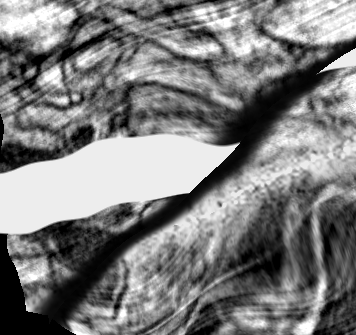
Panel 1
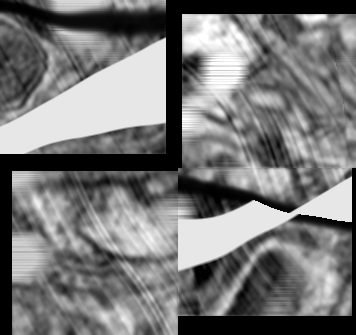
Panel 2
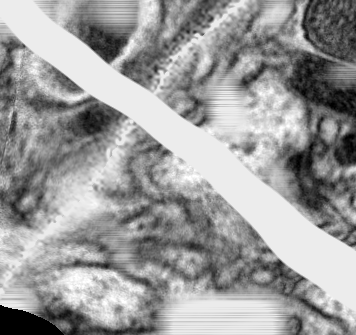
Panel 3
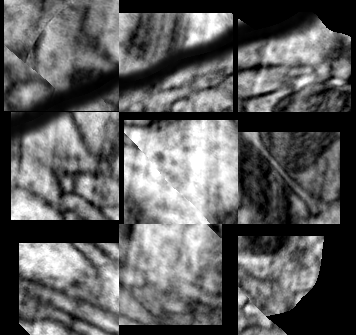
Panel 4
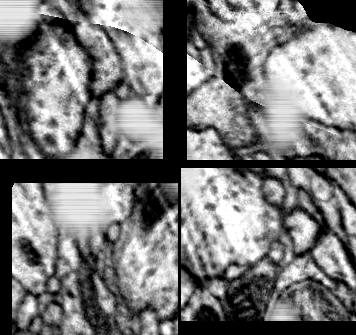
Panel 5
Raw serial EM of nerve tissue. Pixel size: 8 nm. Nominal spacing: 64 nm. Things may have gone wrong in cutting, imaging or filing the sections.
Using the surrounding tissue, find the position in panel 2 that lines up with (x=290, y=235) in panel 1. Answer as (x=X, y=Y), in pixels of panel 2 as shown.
(x=224, y=268)

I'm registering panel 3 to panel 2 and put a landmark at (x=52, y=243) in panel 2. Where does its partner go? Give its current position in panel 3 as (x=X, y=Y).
(x=170, y=264)

